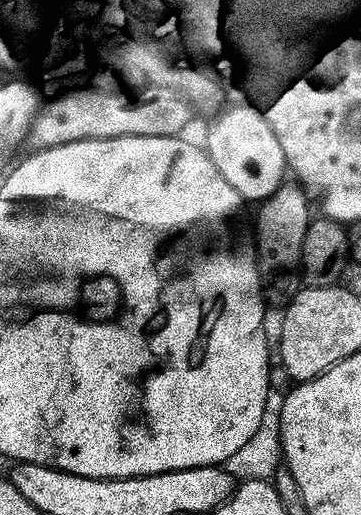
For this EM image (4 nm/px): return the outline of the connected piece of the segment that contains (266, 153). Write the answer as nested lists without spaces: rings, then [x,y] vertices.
[[[233,104],[209,126],[209,135],[203,141],[203,149],[208,154],[211,164],[219,168],[219,176],[239,192],[246,203],[260,204],[268,200],[272,184],[286,181],[287,167],[283,148],[279,148],[279,139],[271,132],[267,116],[260,105]]]

